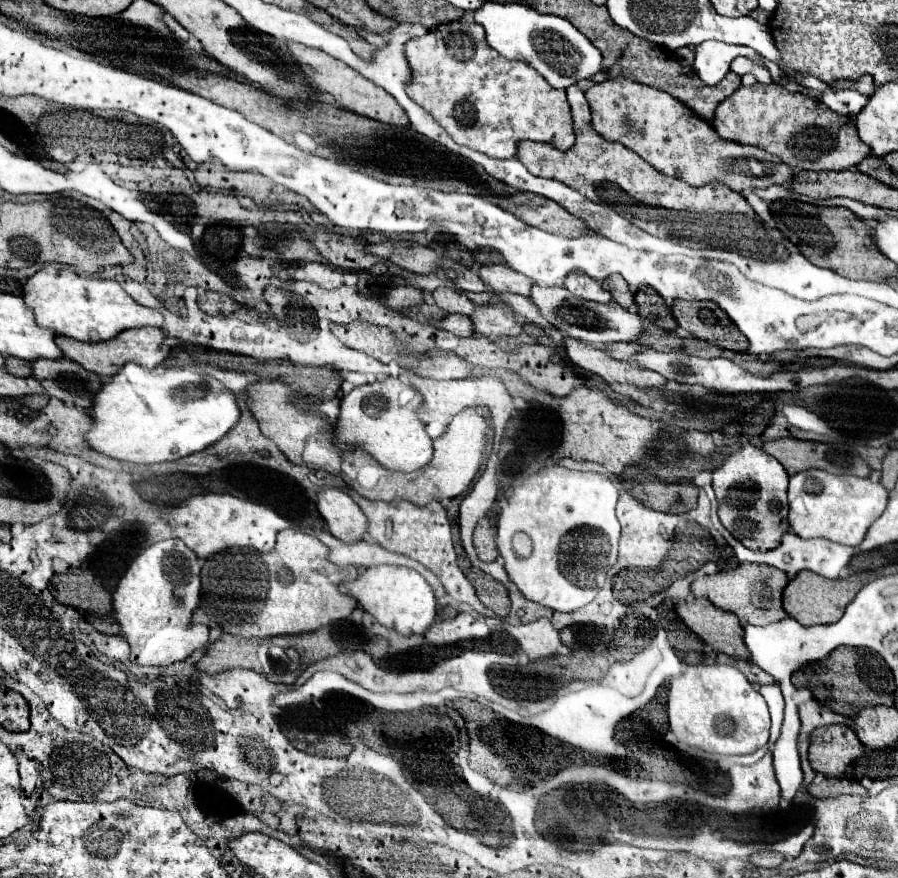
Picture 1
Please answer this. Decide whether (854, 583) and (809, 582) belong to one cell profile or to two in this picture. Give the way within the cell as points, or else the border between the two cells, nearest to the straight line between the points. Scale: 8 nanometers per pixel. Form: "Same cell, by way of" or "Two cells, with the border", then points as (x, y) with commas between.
Same cell, by way of (832, 593)

